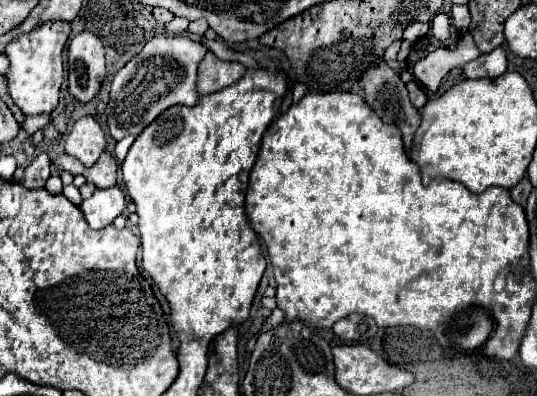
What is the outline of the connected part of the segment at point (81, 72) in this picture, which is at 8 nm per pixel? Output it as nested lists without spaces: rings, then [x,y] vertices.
[[[82,31],[68,47],[68,91],[86,103],[98,93],[104,77],[104,45],[94,33]]]

